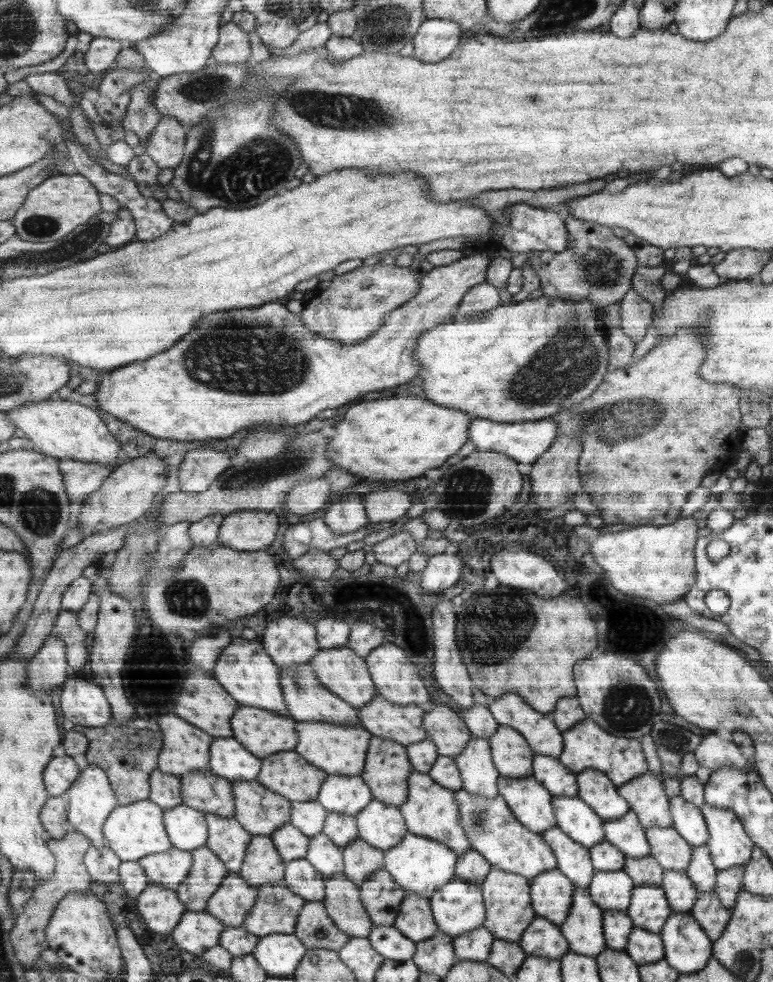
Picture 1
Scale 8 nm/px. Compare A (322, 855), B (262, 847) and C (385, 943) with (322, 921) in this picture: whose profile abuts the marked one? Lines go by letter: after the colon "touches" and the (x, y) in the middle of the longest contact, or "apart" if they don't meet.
A: apart
B: apart
C: apart

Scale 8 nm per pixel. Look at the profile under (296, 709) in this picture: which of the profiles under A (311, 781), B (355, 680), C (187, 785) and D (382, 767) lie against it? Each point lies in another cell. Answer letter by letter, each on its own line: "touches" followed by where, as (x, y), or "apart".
A: apart
B: touches (329, 688)
C: apart
D: apart

